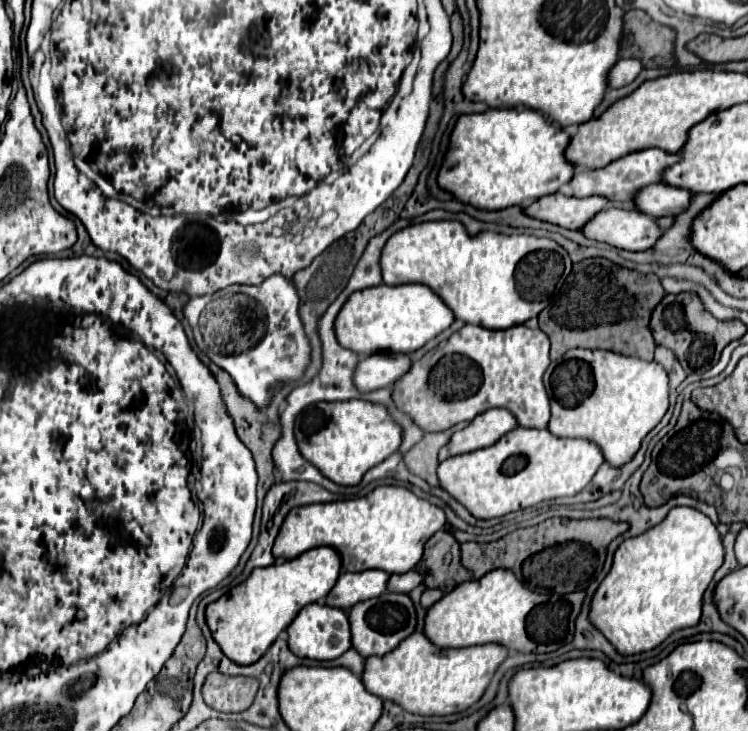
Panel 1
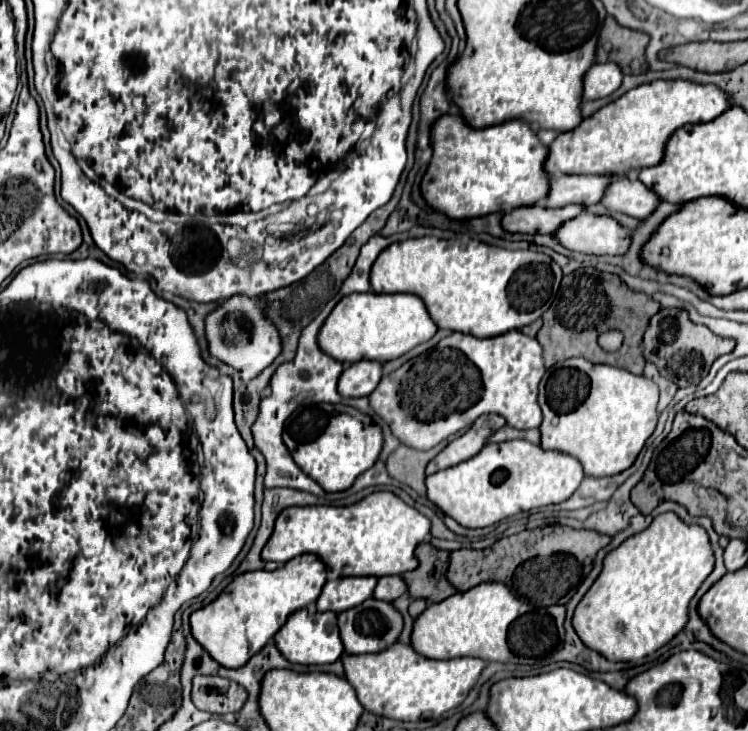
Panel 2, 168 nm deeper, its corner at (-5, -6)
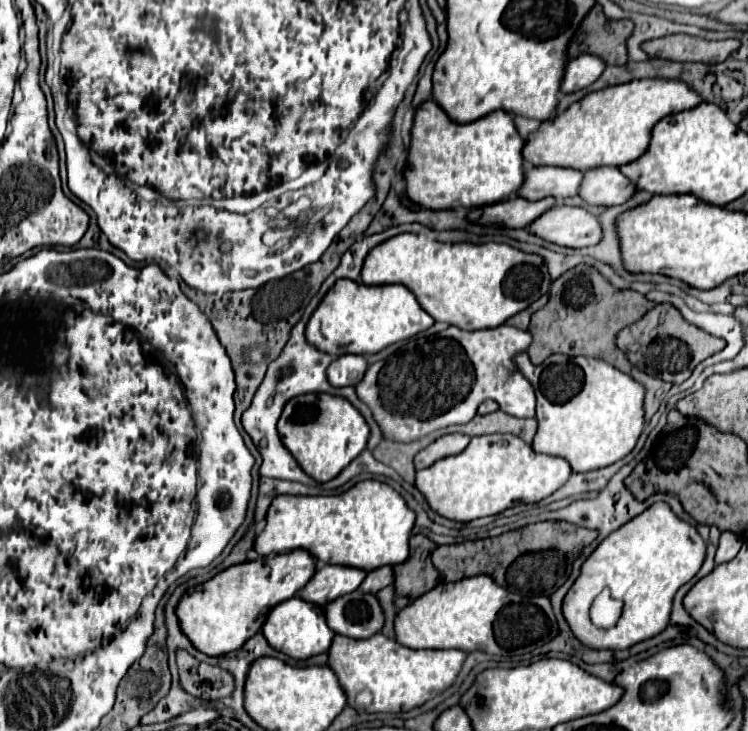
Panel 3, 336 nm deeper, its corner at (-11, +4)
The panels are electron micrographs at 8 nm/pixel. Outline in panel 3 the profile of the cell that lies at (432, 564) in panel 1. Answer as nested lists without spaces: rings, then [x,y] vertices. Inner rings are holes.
[[[415,534],[409,540],[409,558],[403,564],[393,566],[395,574],[395,594],[407,598],[419,598],[423,592],[431,590],[439,582],[439,572],[431,564],[431,552],[435,544],[423,536]]]

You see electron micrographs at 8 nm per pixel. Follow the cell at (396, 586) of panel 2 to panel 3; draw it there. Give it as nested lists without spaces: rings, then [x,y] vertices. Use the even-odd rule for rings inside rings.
[[[375,568],[375,572],[369,572],[365,576],[365,580],[361,582],[359,590],[375,594],[375,592],[379,592],[381,588],[385,588],[389,584],[393,584],[393,572],[391,572],[391,568]]]

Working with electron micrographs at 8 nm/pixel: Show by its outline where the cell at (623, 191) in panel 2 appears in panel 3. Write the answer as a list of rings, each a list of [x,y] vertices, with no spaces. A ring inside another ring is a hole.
[[[603,166],[587,170],[583,174],[583,182],[577,194],[587,204],[611,206],[611,204],[623,204],[633,192],[635,186],[617,168]]]

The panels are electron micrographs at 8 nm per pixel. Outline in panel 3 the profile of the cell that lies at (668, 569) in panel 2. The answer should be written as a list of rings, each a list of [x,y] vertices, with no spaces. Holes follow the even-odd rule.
[[[651,504],[643,514],[611,532],[583,562],[581,574],[565,594],[561,606],[573,636],[583,646],[595,650],[627,650],[641,640],[657,636],[669,624],[675,592],[699,572],[703,558],[705,542],[697,530],[679,520],[667,504]],[[603,588],[611,590],[611,598],[625,602],[619,622],[609,630],[595,628],[589,622],[589,606]]]

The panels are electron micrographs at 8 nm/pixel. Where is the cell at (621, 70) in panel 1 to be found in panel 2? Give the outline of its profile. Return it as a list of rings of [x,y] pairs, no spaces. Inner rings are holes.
[[[595,64],[593,70],[585,76],[585,100],[605,98],[613,94],[623,82],[623,72],[617,64]]]

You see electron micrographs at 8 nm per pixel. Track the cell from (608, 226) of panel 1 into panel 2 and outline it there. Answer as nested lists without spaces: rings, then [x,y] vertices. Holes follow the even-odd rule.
[[[581,214],[573,222],[565,222],[557,230],[555,238],[569,250],[583,254],[627,254],[631,246],[631,230],[623,228],[619,220],[611,216]]]

